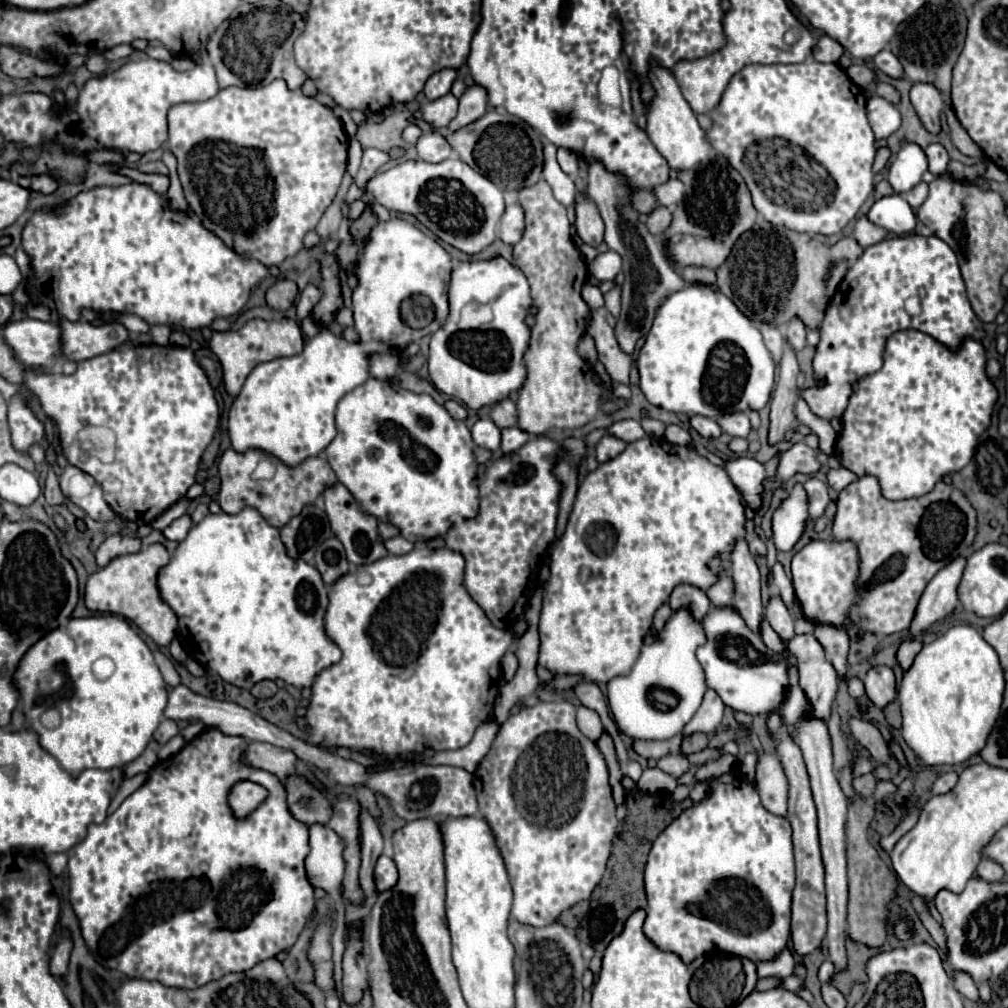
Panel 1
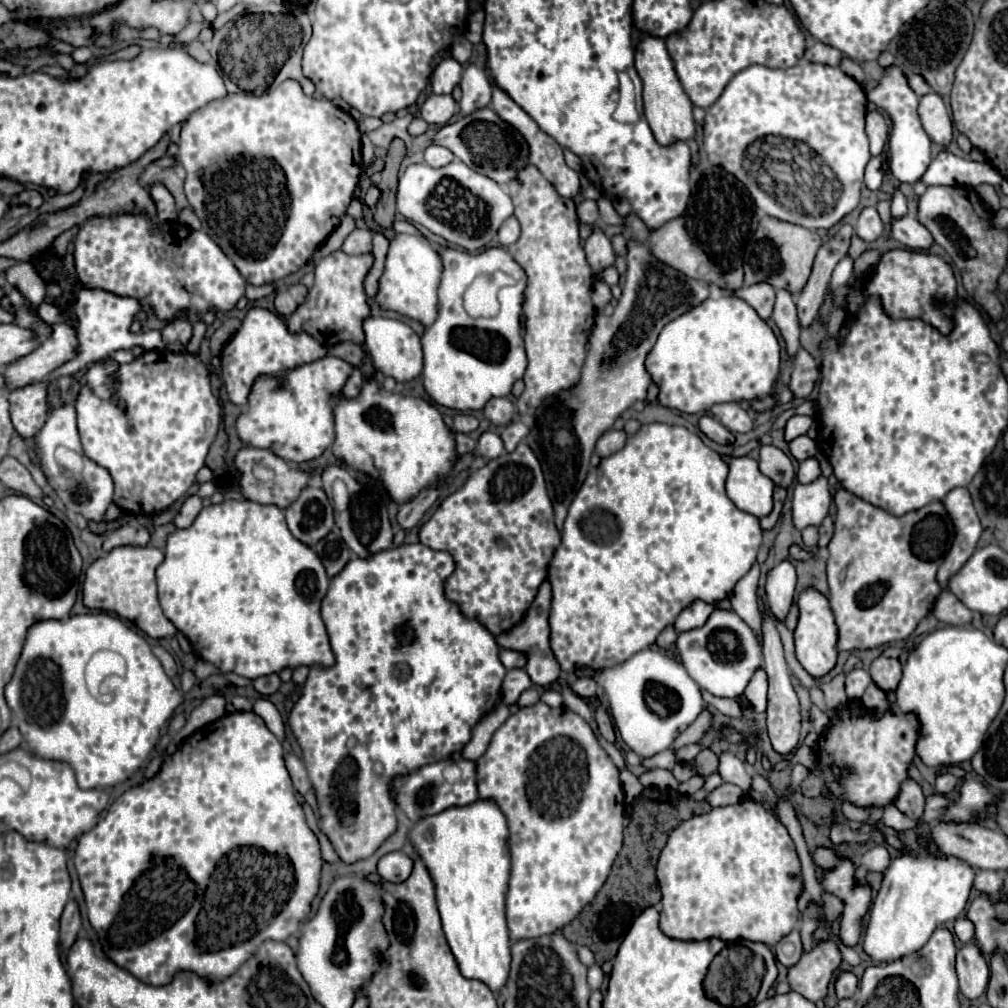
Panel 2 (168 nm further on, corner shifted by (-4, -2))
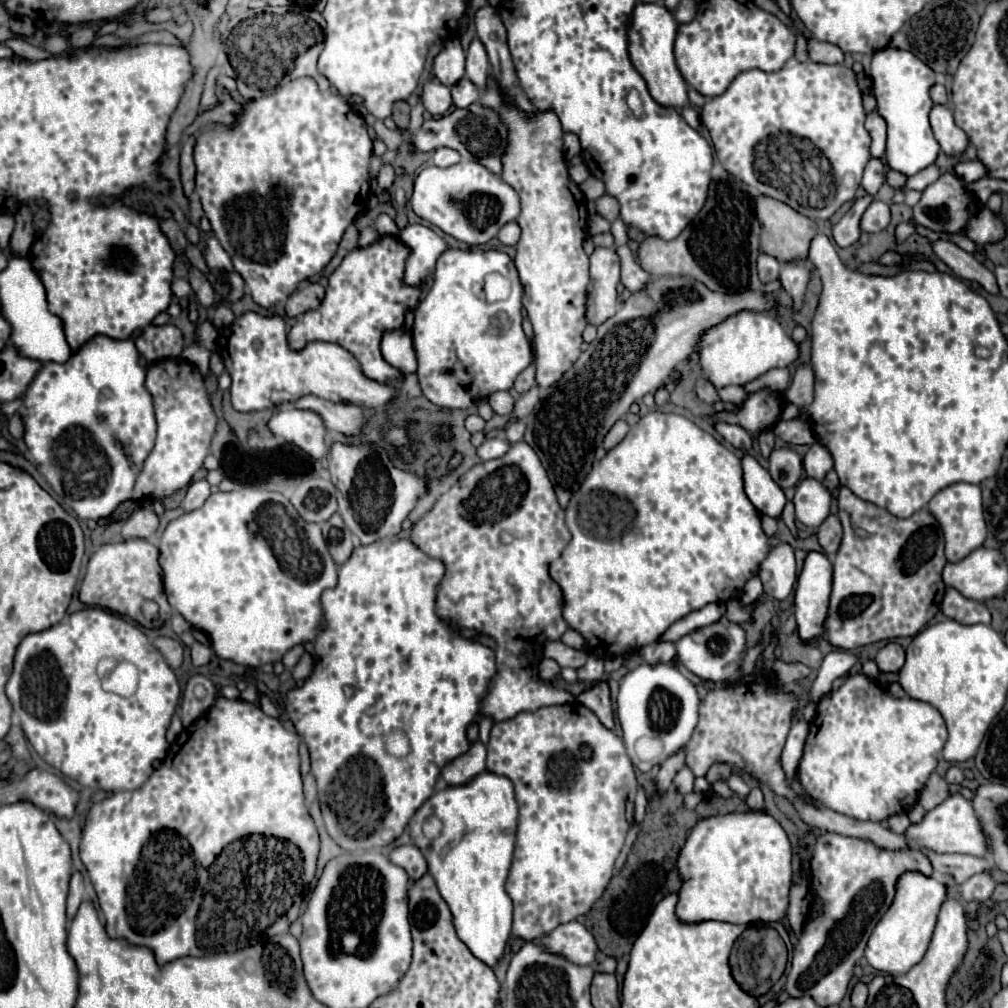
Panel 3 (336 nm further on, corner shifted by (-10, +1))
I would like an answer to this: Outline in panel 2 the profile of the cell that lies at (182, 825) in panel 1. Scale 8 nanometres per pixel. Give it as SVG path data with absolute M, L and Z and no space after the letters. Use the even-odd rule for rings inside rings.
M253 711L227 713L221 719L185 737L179 743L177 751L173 751L163 761L159 773L153 779L137 787L131 787L121 797L117 797L113 805L107 809L105 817L91 831L79 837L79 843L75 849L75 869L79 873L81 889L85 895L89 921L99 935L103 953L121 969L129 971L131 975L135 975L137 979L149 985L167 985L177 971L195 971L197 975L217 983L233 975L257 951L257 947L263 941L267 939L287 941L289 935L297 935L299 925L309 915L311 901L319 891L321 865L323 865L323 859L319 851L319 841L317 841L317 835L307 827L305 813L295 797L295 789L283 761L281 741L267 729L265 721ZM207 925L227 925L229 935L225 935L221 941L217 939L215 933L211 931L207 933Z

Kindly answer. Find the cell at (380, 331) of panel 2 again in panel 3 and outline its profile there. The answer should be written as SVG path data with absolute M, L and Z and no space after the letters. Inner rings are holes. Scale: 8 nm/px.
M405 328L387 330L381 340L381 354L387 364L397 368L401 374L415 374L417 372L417 358L413 350L413 342Z

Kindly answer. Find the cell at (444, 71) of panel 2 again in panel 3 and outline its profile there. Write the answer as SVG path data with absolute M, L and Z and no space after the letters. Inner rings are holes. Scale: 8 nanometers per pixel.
M449 40L445 48L435 56L433 74L445 86L455 86L465 74L465 52L459 40Z

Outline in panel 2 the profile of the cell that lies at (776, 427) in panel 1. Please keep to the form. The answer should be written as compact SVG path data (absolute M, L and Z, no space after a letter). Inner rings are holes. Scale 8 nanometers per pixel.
M785 289L777 291L777 301L775 301L775 309L771 319L775 321L775 325L779 327L785 345L787 345L787 353L789 357L795 357L797 349L799 349L799 317L797 317L797 307L795 307L795 297L791 293L787 293Z

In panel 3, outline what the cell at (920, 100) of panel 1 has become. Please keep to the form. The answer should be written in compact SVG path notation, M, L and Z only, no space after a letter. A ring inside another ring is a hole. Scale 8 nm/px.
M935 104L929 112L929 120L931 120L931 128L933 134L941 146L941 150L945 154L961 154L967 146L967 136L965 132L955 124L955 118L951 114L951 110L945 104Z

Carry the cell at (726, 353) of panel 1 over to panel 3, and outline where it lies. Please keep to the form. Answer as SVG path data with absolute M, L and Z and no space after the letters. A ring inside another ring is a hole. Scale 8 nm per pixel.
M741 310L727 320L701 332L695 346L703 376L719 390L731 384L743 386L773 368L785 368L797 358L797 344L785 334L783 326L763 312Z

